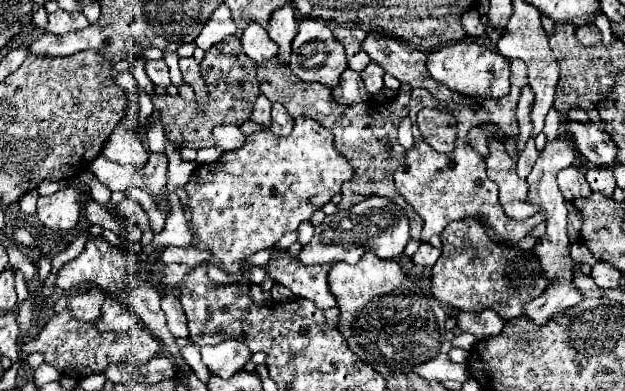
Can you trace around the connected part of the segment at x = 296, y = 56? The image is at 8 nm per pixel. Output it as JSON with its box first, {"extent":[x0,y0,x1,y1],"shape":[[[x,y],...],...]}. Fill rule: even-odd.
{"extent":[289,18,347,88],"shape":[[[303,18],[303,20],[299,20],[299,32],[291,42],[289,66],[291,66],[293,74],[299,76],[301,80],[319,82],[323,86],[335,88],[339,84],[339,76],[347,68],[347,58],[345,58],[345,50],[341,48],[341,42],[333,36],[327,22]]]}

